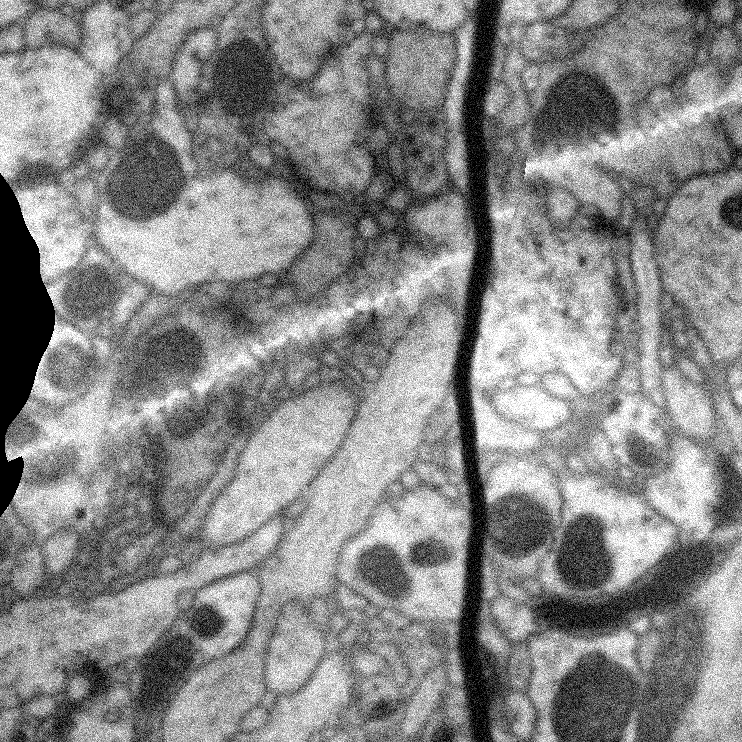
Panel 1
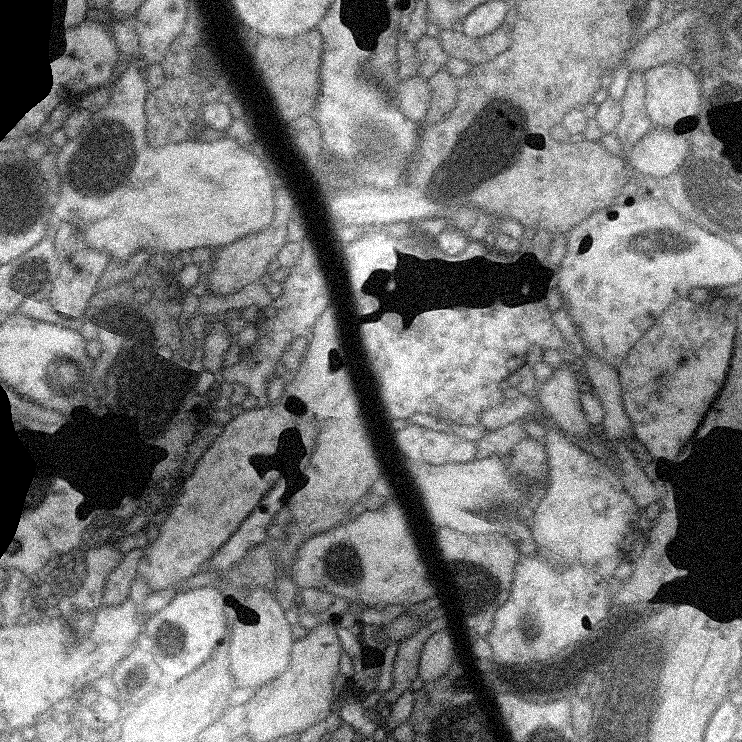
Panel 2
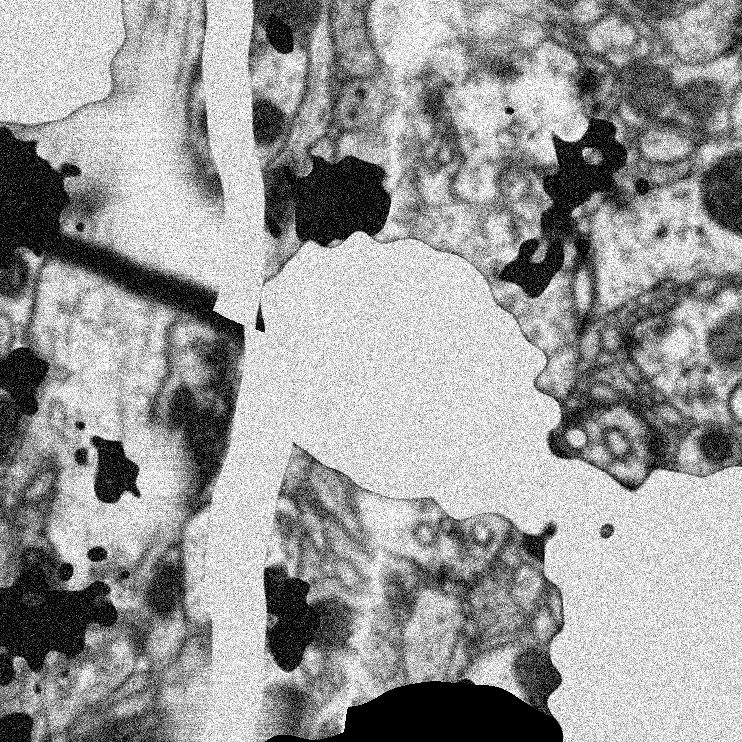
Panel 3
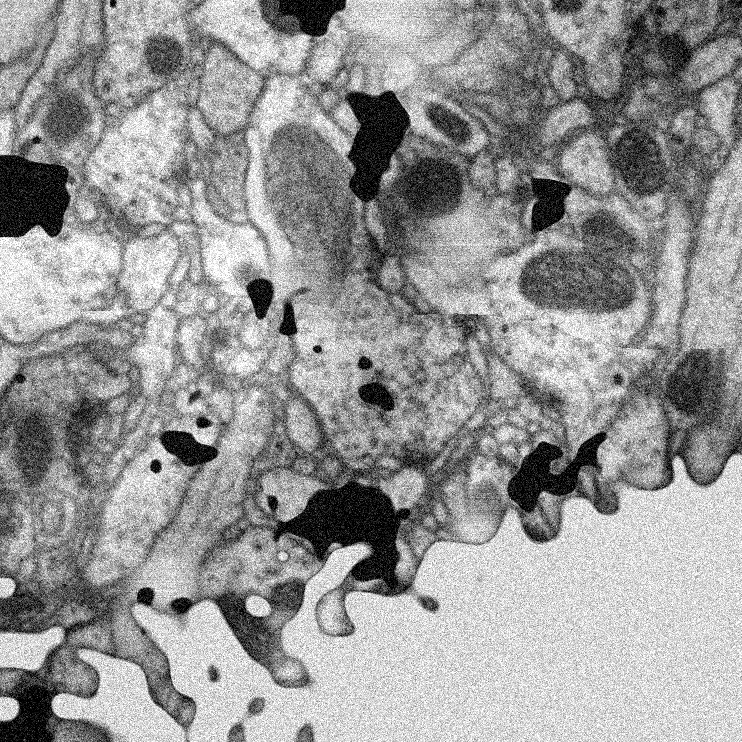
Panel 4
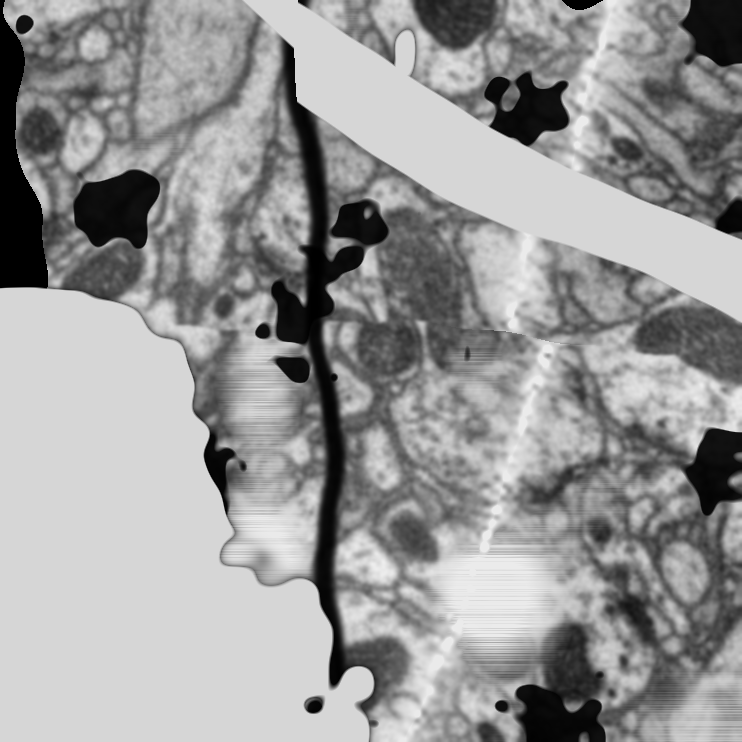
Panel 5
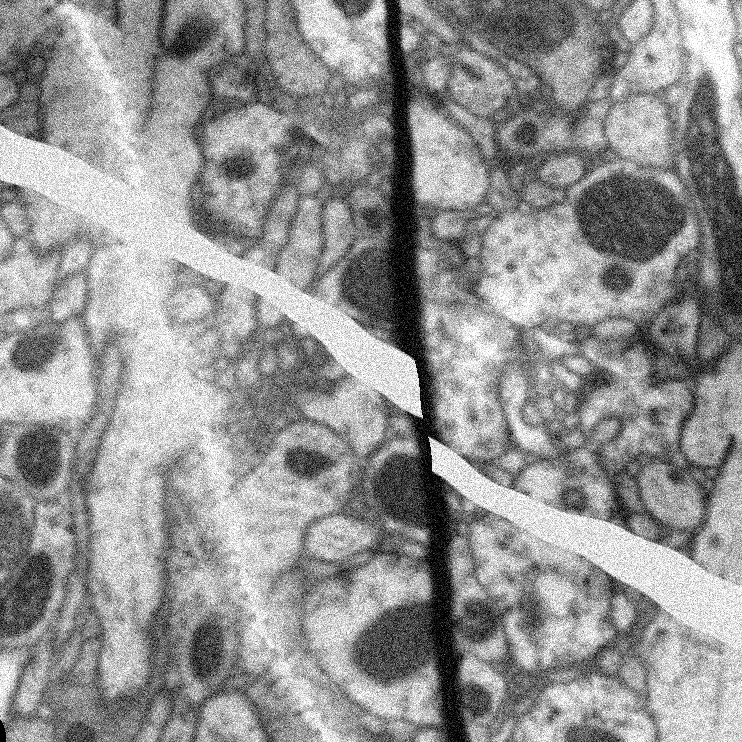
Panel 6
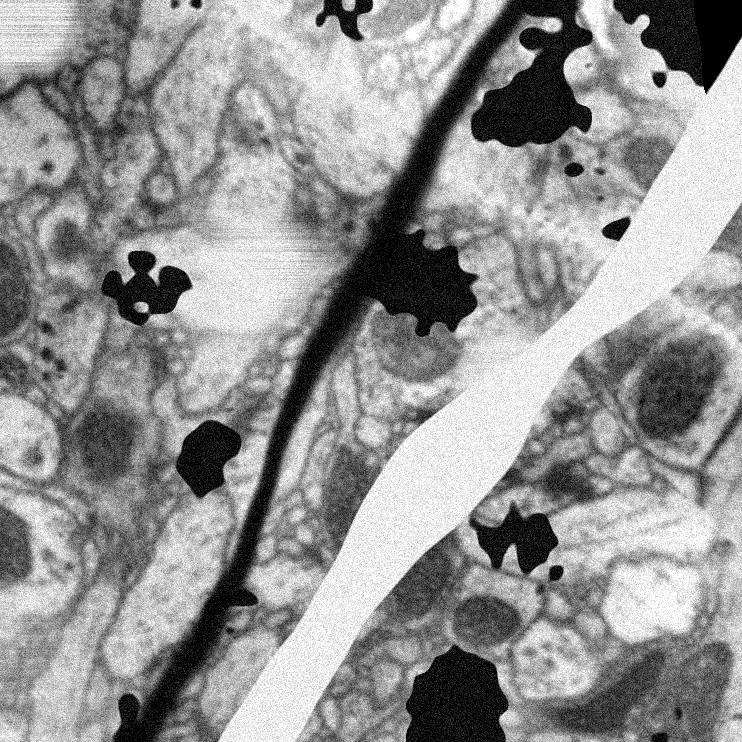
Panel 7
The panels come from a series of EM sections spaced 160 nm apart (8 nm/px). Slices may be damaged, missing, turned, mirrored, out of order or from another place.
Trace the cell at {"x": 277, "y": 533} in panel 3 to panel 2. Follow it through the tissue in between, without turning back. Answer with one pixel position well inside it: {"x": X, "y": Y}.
{"x": 185, "y": 632}

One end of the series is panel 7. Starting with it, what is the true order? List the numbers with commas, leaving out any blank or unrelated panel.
7, 2, 1, 4, 5, 6, 3

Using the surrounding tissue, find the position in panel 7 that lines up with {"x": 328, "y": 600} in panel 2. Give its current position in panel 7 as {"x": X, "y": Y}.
{"x": 240, "y": 628}

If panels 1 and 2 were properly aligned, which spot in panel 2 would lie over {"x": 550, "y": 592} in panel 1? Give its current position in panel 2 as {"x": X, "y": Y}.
{"x": 500, "y": 653}

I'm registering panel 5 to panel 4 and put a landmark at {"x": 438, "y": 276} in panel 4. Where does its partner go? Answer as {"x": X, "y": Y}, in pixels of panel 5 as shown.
{"x": 555, "y": 333}

